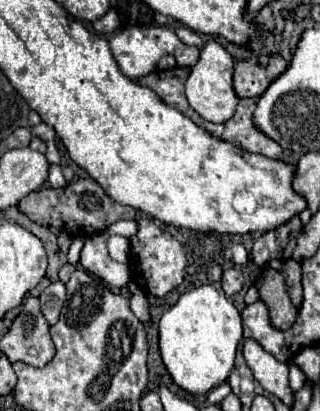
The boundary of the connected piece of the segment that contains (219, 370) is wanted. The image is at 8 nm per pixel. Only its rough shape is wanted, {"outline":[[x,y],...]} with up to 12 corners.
{"outline":[[212,285],[184,293],[158,323],[174,383],[224,383],[242,339],[234,303]]}

